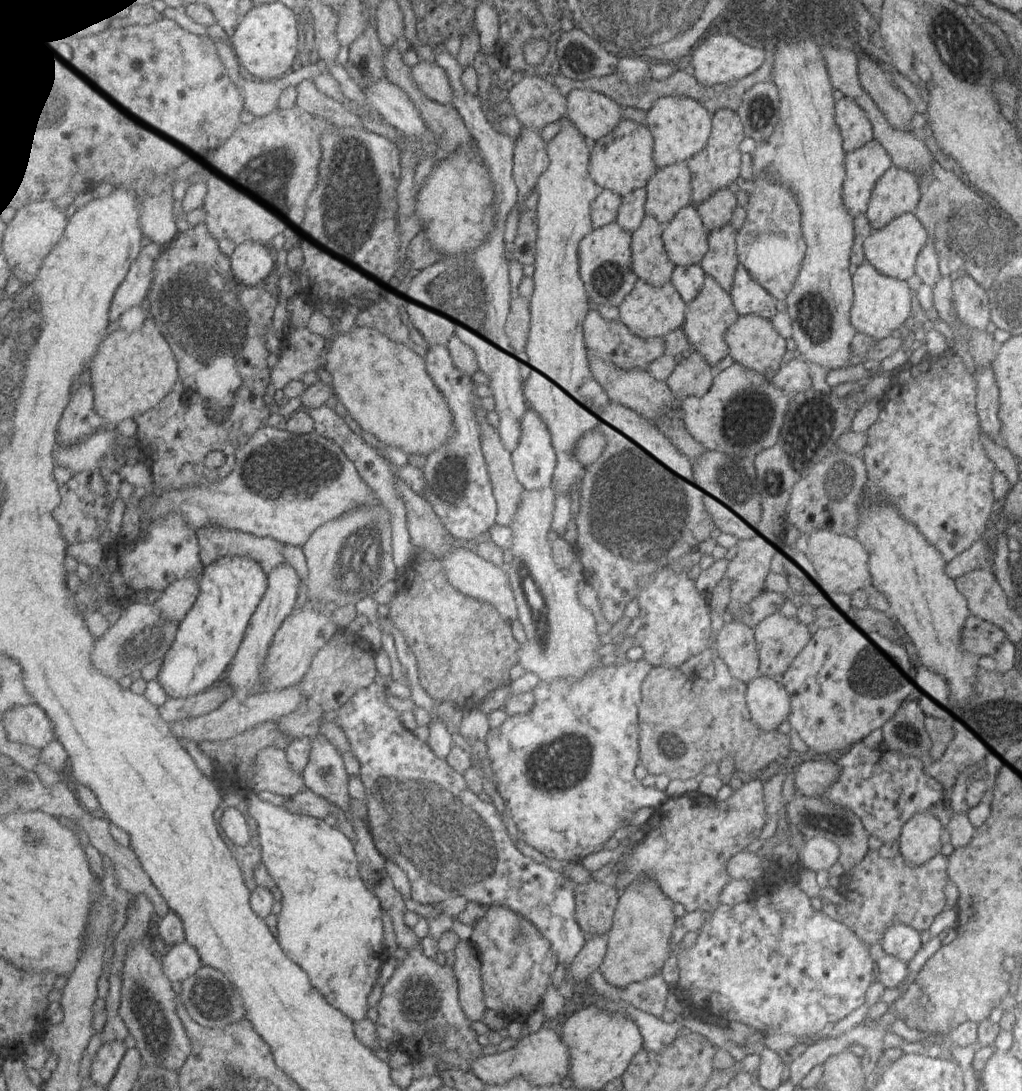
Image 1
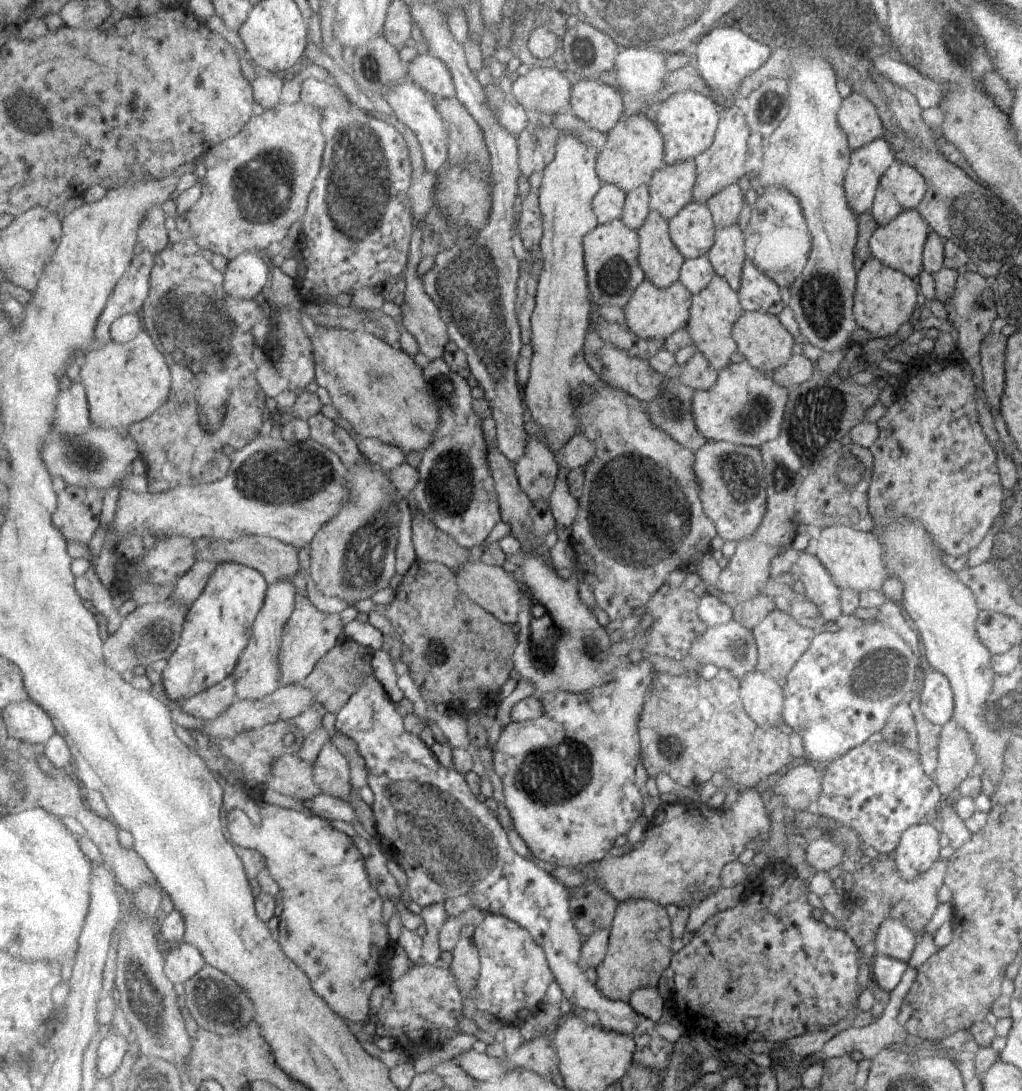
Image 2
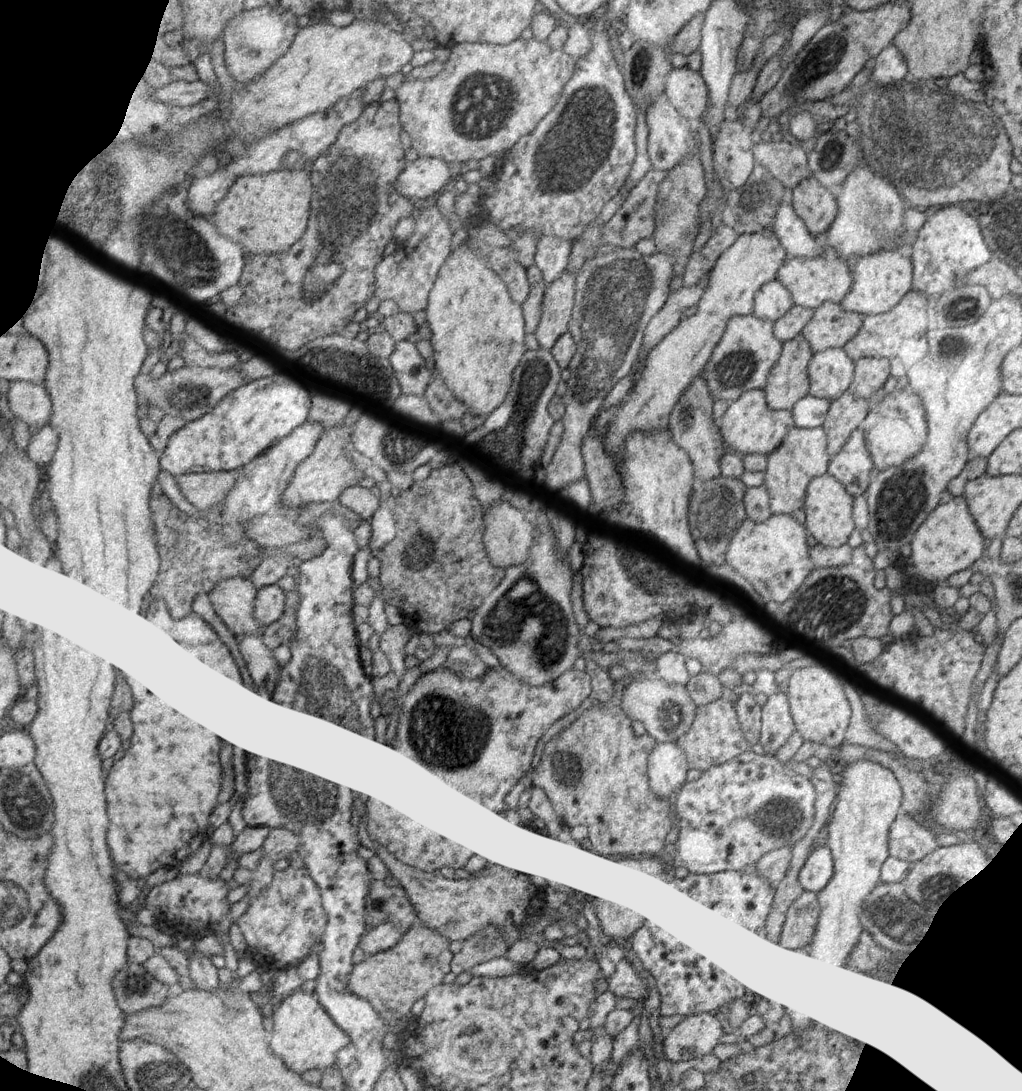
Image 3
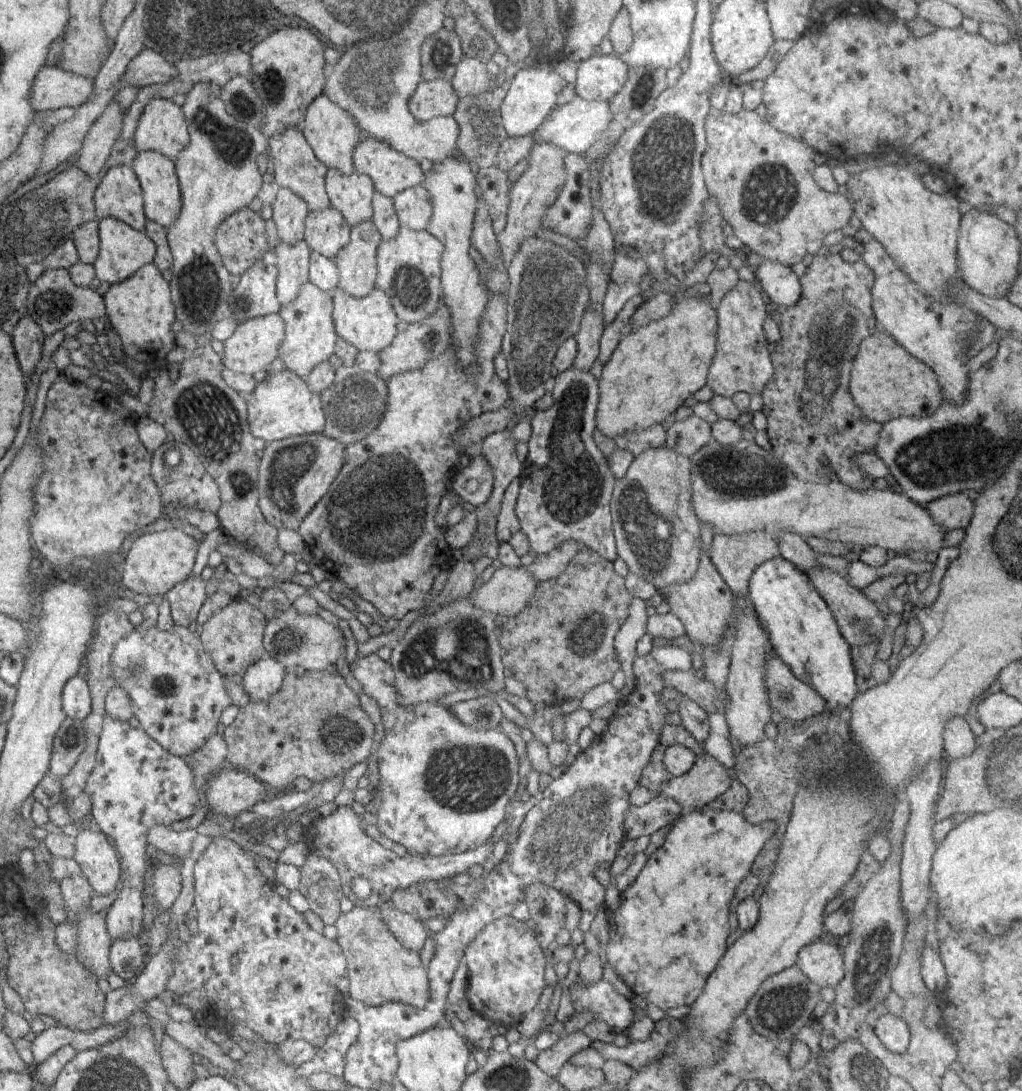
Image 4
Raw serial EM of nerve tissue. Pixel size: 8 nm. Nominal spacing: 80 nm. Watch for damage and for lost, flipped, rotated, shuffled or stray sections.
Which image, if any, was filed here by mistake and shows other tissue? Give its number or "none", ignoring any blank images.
none

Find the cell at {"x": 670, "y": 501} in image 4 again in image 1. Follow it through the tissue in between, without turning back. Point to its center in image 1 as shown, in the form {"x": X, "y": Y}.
{"x": 349, "y": 559}

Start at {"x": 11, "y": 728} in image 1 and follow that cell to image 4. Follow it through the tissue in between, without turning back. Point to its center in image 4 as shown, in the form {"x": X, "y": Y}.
{"x": 999, "y": 711}

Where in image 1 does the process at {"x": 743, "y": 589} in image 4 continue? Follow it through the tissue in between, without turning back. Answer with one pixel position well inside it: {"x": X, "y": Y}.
{"x": 214, "y": 543}

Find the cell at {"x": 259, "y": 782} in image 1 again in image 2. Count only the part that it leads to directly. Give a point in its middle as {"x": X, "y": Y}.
{"x": 289, "y": 776}

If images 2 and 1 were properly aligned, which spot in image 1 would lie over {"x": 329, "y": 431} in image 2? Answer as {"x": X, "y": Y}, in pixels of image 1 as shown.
{"x": 334, "y": 425}

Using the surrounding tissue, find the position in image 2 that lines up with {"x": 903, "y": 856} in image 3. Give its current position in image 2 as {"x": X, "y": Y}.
{"x": 1009, "y": 648}

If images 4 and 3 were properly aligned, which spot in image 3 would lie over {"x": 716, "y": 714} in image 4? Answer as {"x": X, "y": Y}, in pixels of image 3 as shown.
{"x": 268, "y": 546}

